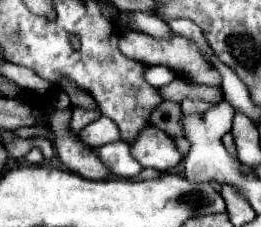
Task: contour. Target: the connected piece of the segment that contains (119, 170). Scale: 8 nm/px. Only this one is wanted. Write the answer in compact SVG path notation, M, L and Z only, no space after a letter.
M122 140L104 144L96 152L98 158L106 164L106 168L110 168L110 172L120 178L132 178L142 172L142 166L130 156L130 146Z

